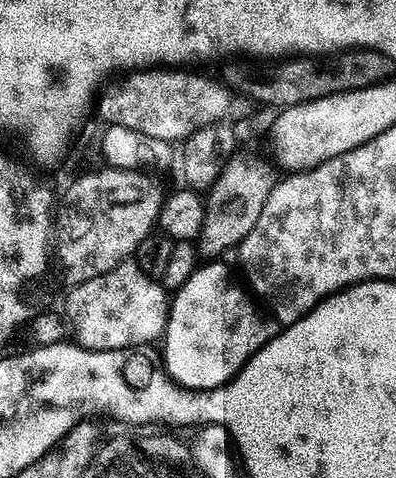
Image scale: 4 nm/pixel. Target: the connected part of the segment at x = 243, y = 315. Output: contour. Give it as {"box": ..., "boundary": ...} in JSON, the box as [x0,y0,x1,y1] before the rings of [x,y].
{"box":[163,261,277,391],"boundary":[[[206,261],[172,295],[163,335],[163,364],[170,377],[189,390],[212,391],[231,381],[247,359],[277,335],[277,319],[258,305],[254,295],[240,281],[237,283],[233,274],[223,261]]]}

